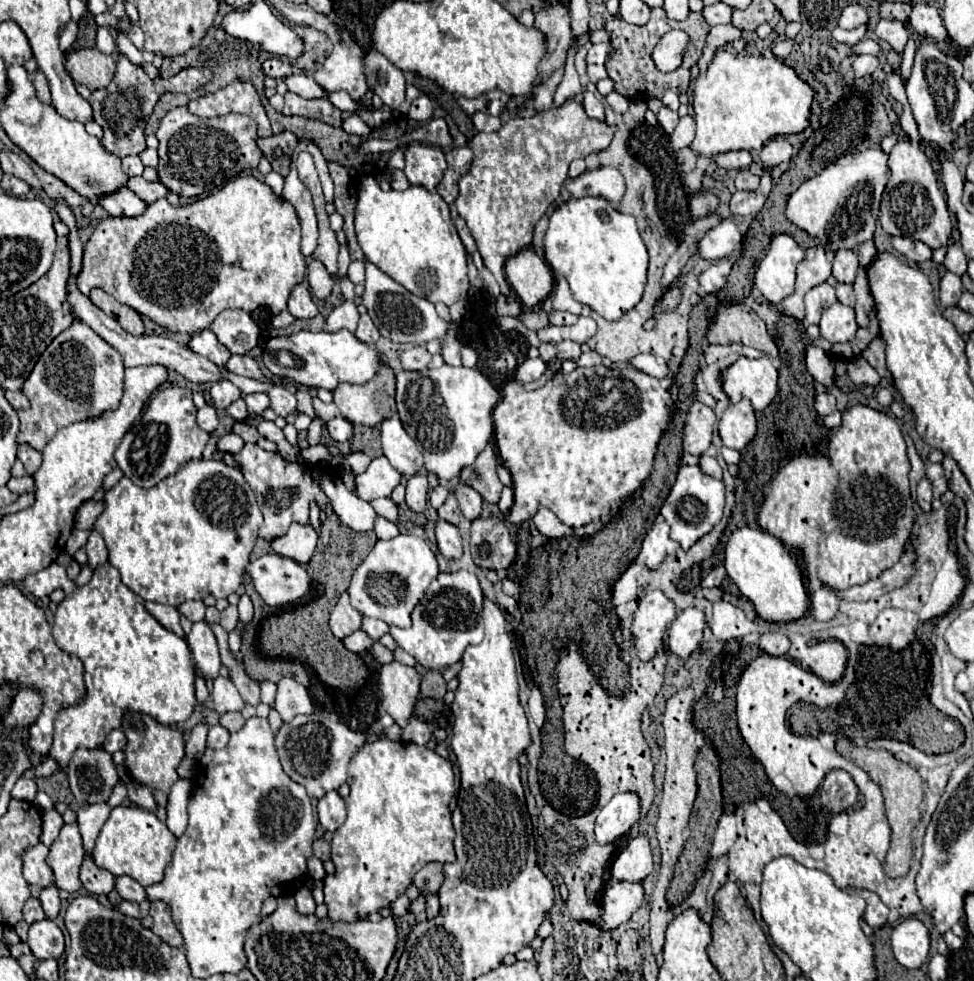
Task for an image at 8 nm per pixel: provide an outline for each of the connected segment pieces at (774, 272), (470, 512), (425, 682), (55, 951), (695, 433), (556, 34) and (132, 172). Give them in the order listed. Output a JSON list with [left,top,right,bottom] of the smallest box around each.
[[755,234,805,302],[453,482,483,520],[419,670,447,700],[27,920,65,960],[683,402,715,456],[535,2,573,80],[121,156,145,176]]

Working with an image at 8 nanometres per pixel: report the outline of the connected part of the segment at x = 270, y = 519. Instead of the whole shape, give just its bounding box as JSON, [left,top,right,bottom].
[235,444,329,542]

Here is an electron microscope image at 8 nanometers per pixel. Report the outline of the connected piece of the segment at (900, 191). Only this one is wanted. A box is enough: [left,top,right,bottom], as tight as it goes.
[879,140,953,250]

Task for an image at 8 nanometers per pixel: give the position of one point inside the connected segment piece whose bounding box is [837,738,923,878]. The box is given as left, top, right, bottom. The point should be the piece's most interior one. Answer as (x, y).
(902, 787)

